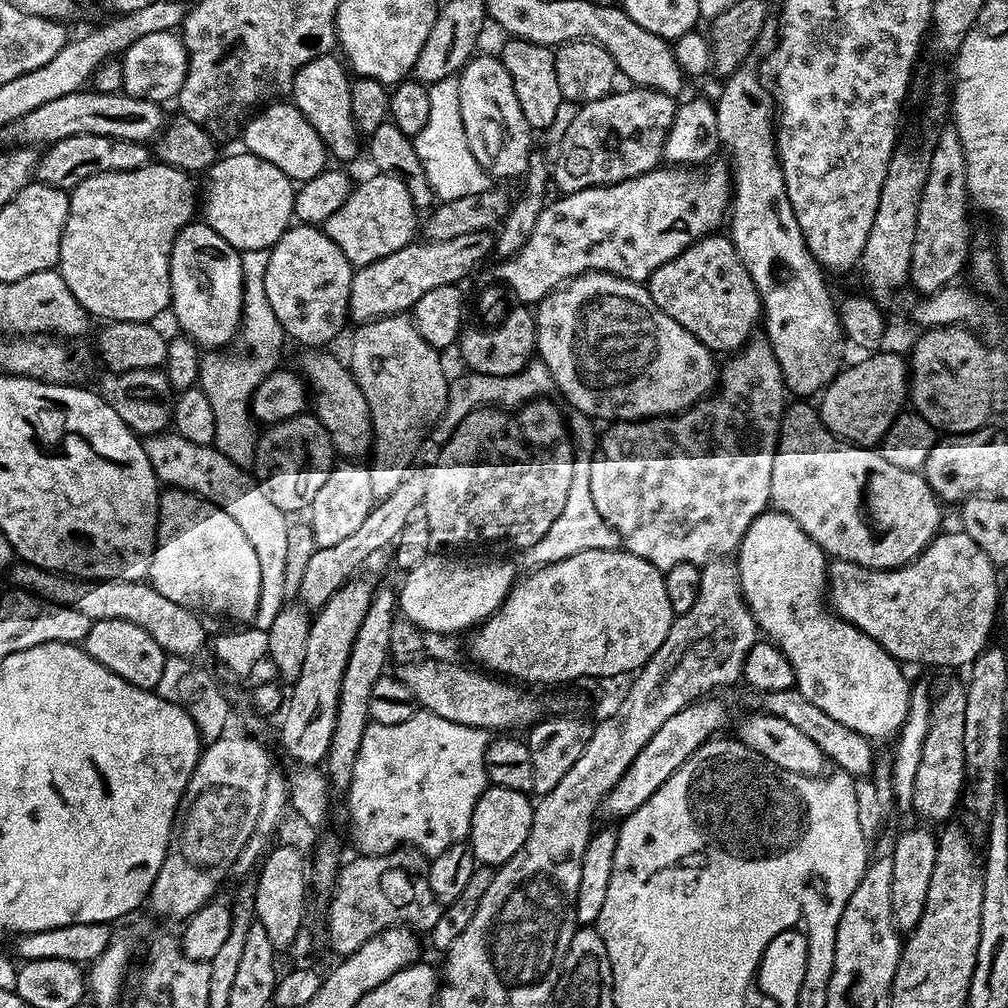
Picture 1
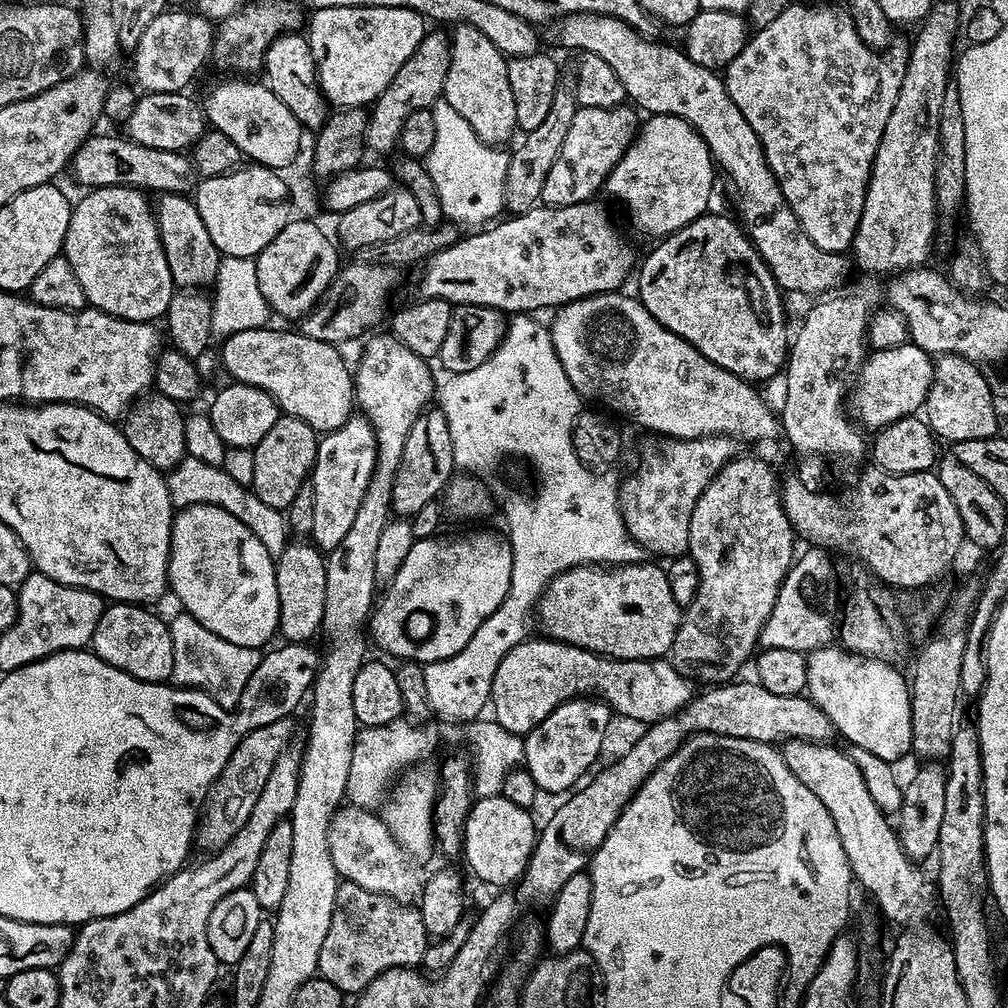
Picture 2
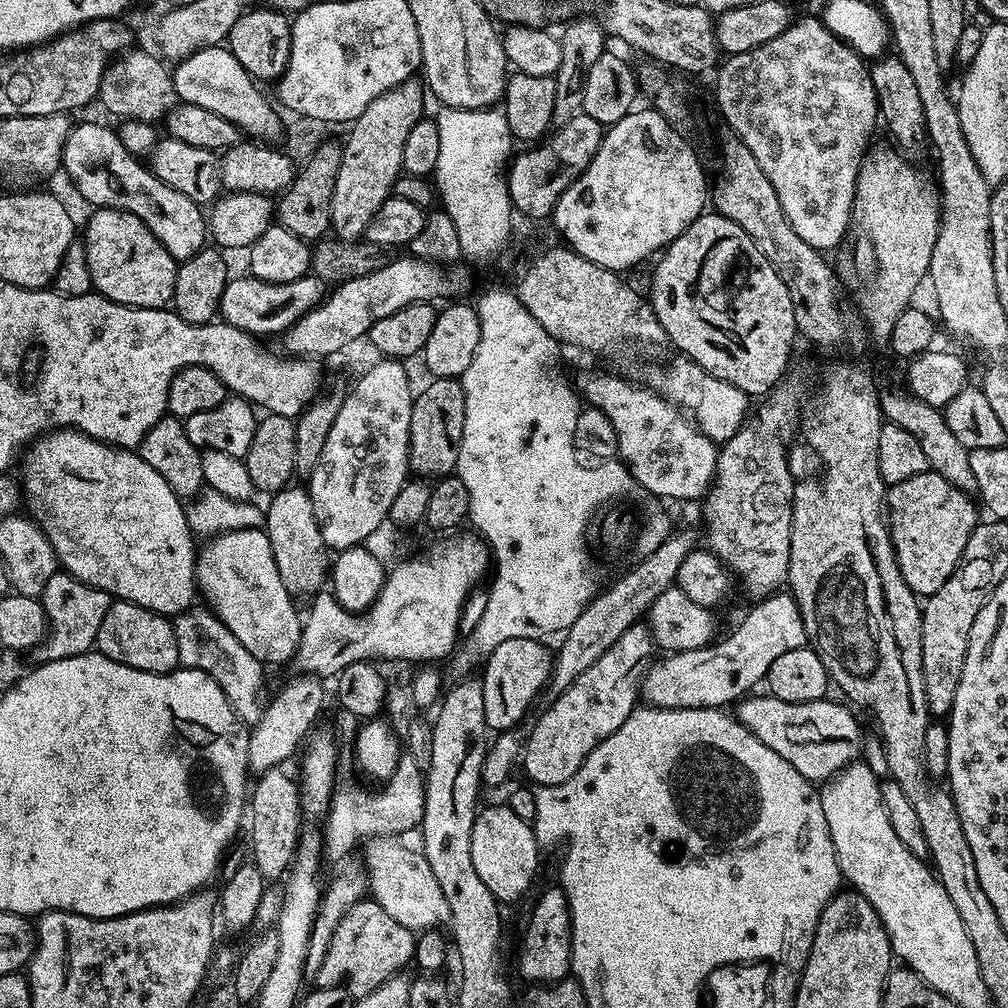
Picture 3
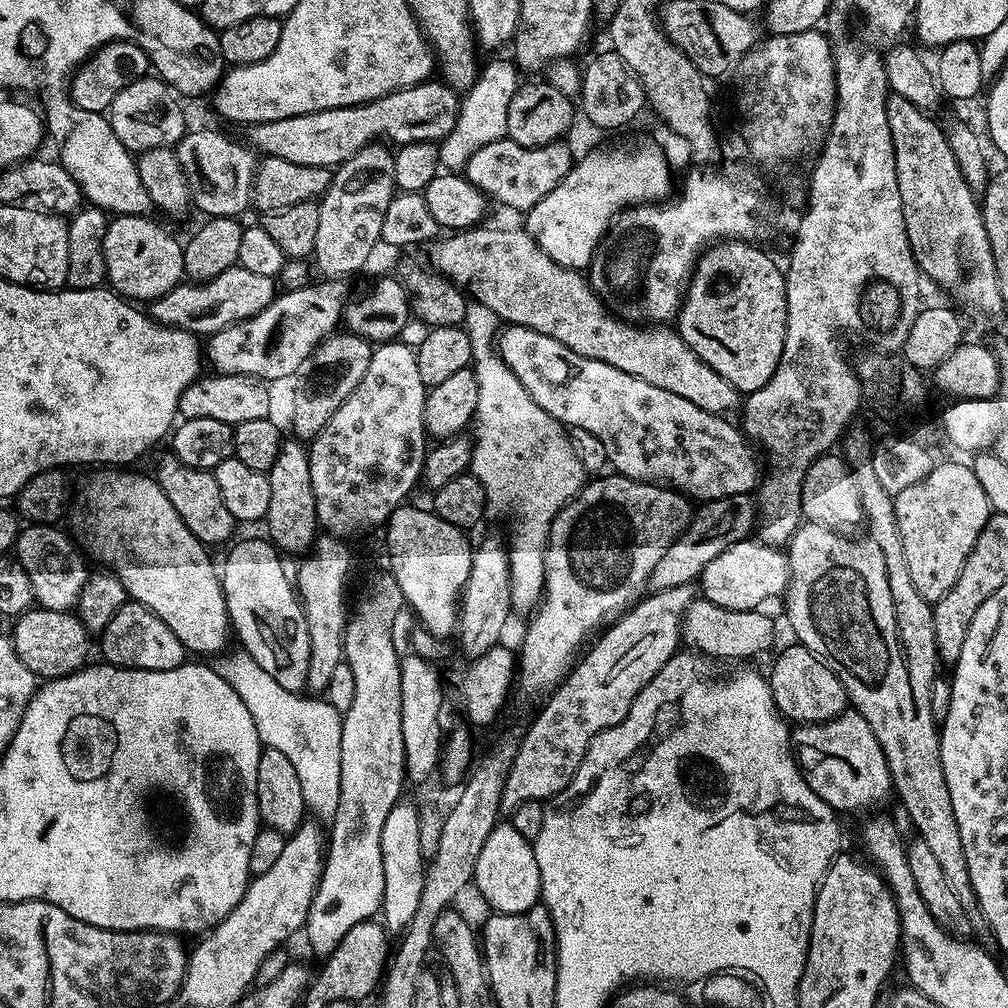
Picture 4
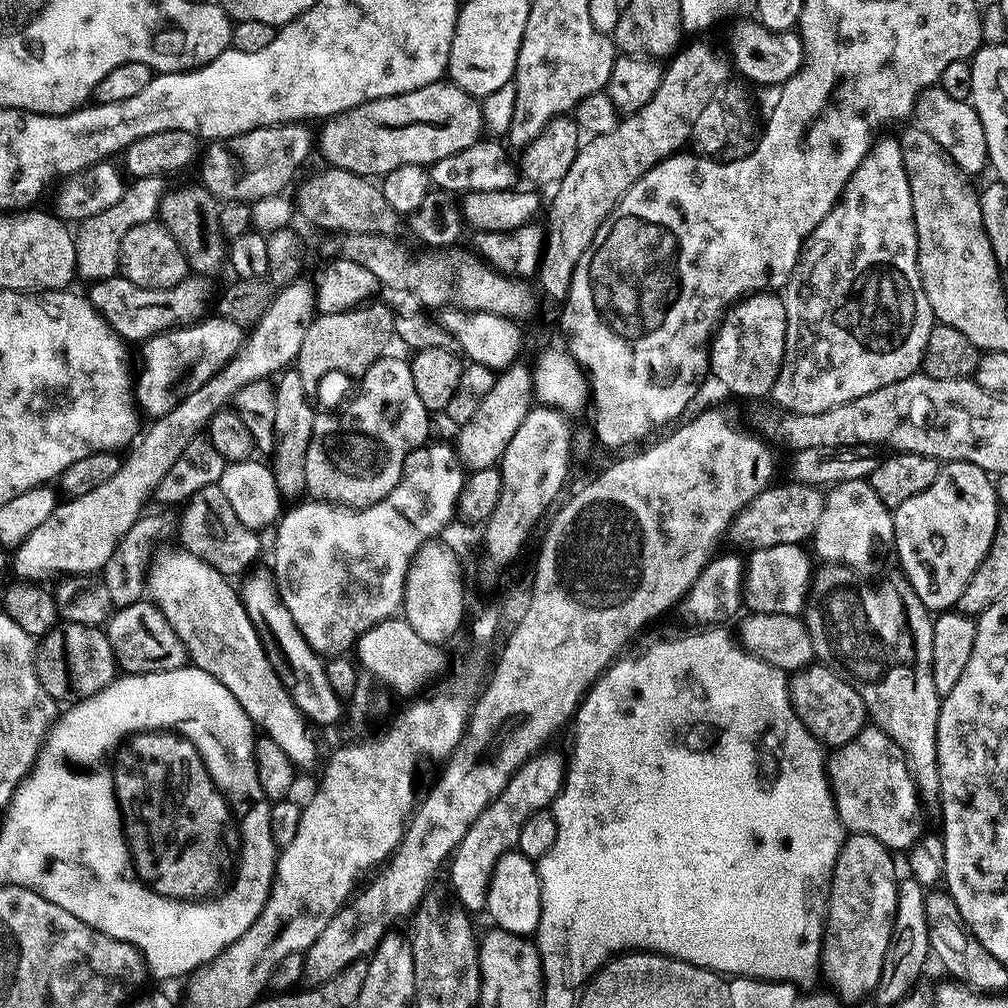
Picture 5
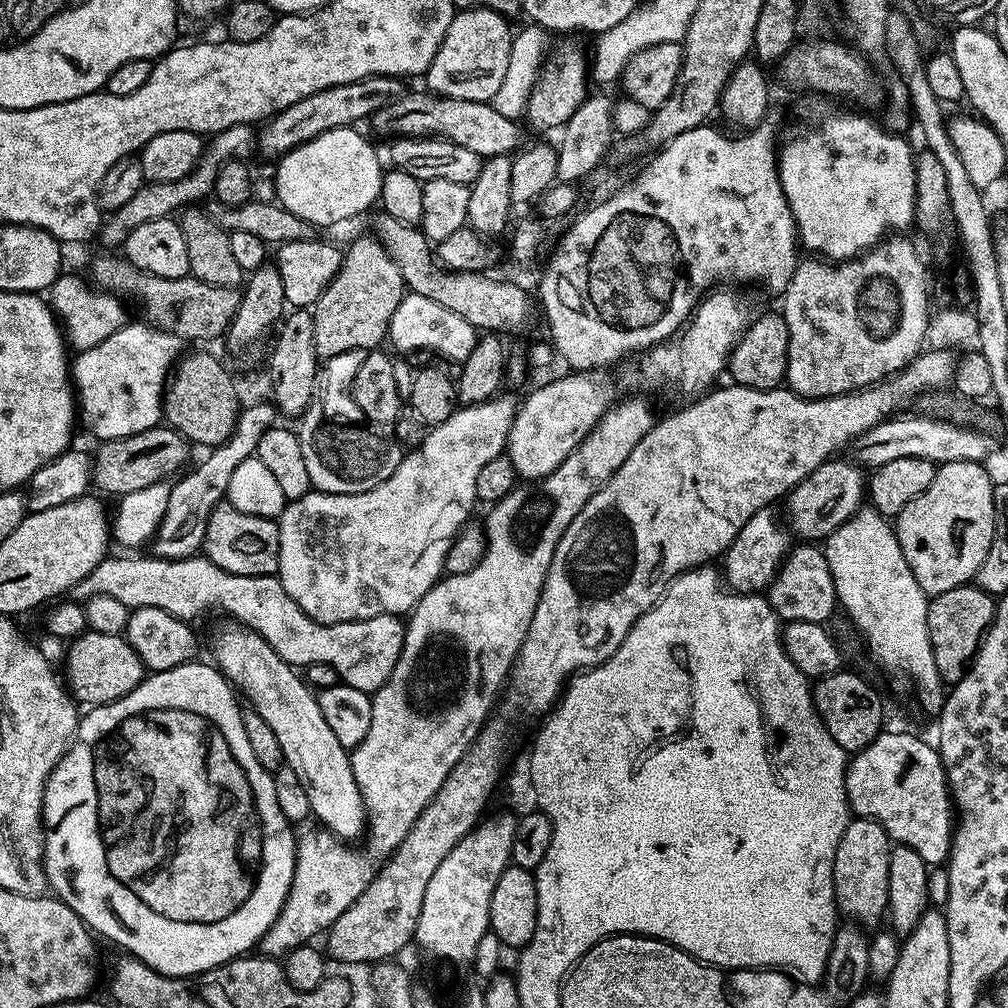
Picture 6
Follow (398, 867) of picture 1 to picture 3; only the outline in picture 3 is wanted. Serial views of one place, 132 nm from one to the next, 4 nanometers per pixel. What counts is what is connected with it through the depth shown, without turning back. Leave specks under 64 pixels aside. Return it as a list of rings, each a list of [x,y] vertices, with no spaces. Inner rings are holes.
[[[371,898],[360,900],[346,914],[330,938],[326,958],[318,973],[318,984],[322,988],[338,988],[341,985],[354,998],[370,994],[382,982],[397,975],[407,964],[413,963],[416,955],[416,936],[406,926],[398,926],[382,906]]]

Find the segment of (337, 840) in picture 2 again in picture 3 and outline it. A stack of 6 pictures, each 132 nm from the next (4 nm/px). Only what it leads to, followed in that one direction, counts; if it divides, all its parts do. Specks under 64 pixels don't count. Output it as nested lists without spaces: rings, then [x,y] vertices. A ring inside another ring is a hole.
[[[394,836],[374,837],[363,845],[365,848],[362,863],[368,873],[368,892],[371,899],[376,900],[378,906],[382,906],[382,910],[386,910],[386,914],[390,914],[394,922],[398,922],[398,926],[406,926],[406,930],[413,934],[447,925],[450,921],[450,905],[446,903],[446,894],[442,894],[442,886],[438,886],[438,878],[434,878],[434,870],[430,870],[430,862],[426,862],[423,851],[416,849],[415,852],[403,842],[403,839]]]

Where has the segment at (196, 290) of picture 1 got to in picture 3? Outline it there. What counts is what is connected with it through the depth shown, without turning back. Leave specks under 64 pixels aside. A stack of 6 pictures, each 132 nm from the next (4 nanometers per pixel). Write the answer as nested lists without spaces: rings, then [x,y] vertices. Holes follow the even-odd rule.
[[[77,123],[66,138],[62,168],[65,173],[68,171],[68,176],[72,179],[73,186],[80,191],[82,199],[89,200],[96,208],[117,208],[134,214],[146,225],[150,234],[154,234],[154,238],[162,242],[162,246],[176,261],[186,261],[205,247],[210,236],[209,221],[204,216],[200,217],[201,205],[186,198],[186,194],[181,194],[180,191],[166,186],[166,182],[162,182],[154,175],[151,167],[144,165],[143,168],[140,163],[137,157],[126,150],[126,146],[122,146],[120,133],[115,127],[107,128],[104,124]]]

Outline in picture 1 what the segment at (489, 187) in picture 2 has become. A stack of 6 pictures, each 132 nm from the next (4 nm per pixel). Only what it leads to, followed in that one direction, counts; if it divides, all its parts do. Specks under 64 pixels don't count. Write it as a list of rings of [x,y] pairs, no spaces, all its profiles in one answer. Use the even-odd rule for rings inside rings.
[[[459,79],[439,80],[428,85],[430,94],[430,115],[422,134],[414,138],[418,150],[418,162],[426,170],[426,178],[430,178],[432,195],[443,202],[454,198],[466,198],[466,194],[482,194],[490,186],[490,177],[482,166],[478,166],[478,158],[470,154],[470,142],[466,142],[466,134],[462,130],[462,110],[458,106]]]

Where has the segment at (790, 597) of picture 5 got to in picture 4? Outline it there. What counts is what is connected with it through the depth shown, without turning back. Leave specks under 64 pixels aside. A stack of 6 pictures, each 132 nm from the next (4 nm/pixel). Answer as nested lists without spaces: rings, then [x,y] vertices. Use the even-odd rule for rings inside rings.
[[[745,538],[734,542],[718,558],[713,558],[707,563],[706,568],[702,570],[698,581],[698,588],[702,591],[703,599],[714,602],[714,606],[722,606],[726,610],[756,610],[767,600],[783,597],[788,591],[788,579],[790,578],[790,566],[788,565],[787,551],[775,548],[769,544],[764,544],[759,538]]]

